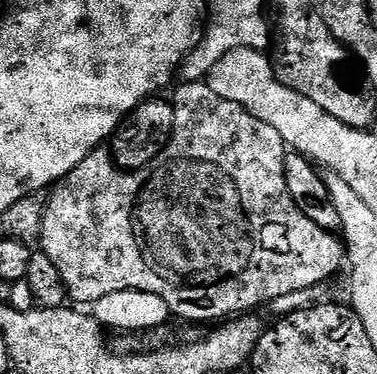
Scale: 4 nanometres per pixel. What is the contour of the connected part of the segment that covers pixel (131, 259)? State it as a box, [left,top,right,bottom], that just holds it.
[39,82,347,322]

